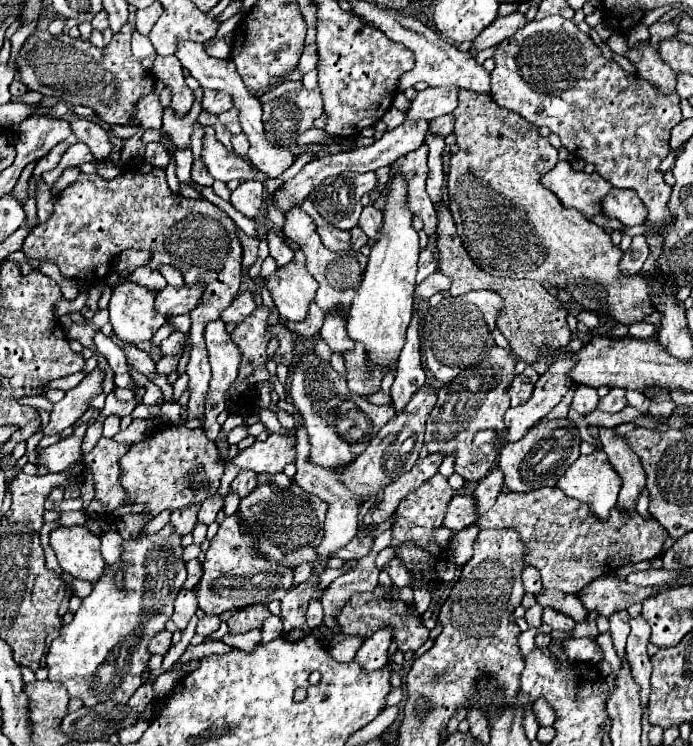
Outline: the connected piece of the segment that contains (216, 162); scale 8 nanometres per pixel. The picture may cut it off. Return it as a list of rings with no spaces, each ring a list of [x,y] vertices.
[[[204,127],[204,149],[202,149],[202,159],[206,163],[208,173],[222,181],[228,183],[232,179],[248,181],[248,179],[262,179],[262,175],[240,155],[230,153],[214,135],[212,127]]]

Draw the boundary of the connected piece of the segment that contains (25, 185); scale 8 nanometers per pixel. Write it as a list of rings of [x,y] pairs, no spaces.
[[[36,162],[28,164],[22,171],[18,182],[14,189],[12,190],[12,196],[20,203],[24,204],[28,199],[28,188],[29,188],[29,179],[32,176],[32,171],[36,166]]]

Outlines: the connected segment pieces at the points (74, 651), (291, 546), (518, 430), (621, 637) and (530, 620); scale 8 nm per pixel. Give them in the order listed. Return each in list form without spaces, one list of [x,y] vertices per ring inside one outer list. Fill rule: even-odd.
[[[170,523],[164,525],[154,535],[140,533],[136,539],[124,541],[120,559],[112,565],[106,565],[104,575],[94,583],[92,593],[82,601],[72,623],[64,625],[62,635],[52,641],[50,653],[46,657],[48,679],[64,683],[70,697],[82,699],[86,707],[92,707],[108,699],[114,699],[118,703],[128,703],[134,691],[144,683],[142,675],[148,669],[148,661],[150,661],[148,643],[152,635],[156,635],[156,631],[162,631],[166,627],[166,621],[172,617],[174,599],[184,585],[186,561],[182,559],[182,555],[184,555],[182,537],[176,535],[176,531],[172,531]],[[118,571],[124,573],[122,587],[116,587],[114,583],[114,575]]]
[[[294,479],[292,487],[284,491],[280,491],[274,481],[262,483],[250,495],[242,497],[238,507],[240,523],[244,523],[244,535],[252,535],[256,539],[254,549],[258,549],[264,559],[288,569],[296,569],[304,561],[316,561],[316,547],[324,537],[324,511],[328,511],[328,503],[316,499],[316,495],[308,495],[302,487],[296,487]]]
[[[576,351],[562,355],[562,357],[560,357],[556,363],[552,363],[552,365],[548,367],[548,371],[538,379],[532,397],[530,397],[526,403],[522,403],[522,405],[518,405],[518,407],[510,407],[510,409],[506,411],[506,415],[504,415],[506,435],[500,435],[500,433],[496,433],[496,431],[478,431],[476,437],[474,437],[474,443],[476,443],[476,445],[484,445],[484,443],[506,445],[508,441],[518,441],[518,439],[522,439],[524,433],[528,431],[528,427],[532,427],[536,421],[540,421],[544,415],[548,415],[548,413],[562,401],[562,397],[568,393],[568,389],[572,387],[572,377],[568,375],[568,371],[572,371],[572,367],[576,365],[576,359],[578,359],[578,353],[576,353]]]
[[[616,611],[616,615],[610,615],[610,635],[616,647],[616,653],[622,657],[624,655],[624,647],[626,647],[626,637],[630,633],[630,625],[628,625],[628,613],[626,611]]]
[[[538,603],[528,608],[524,617],[530,627],[538,627],[542,624],[541,615],[543,609],[544,608]]]

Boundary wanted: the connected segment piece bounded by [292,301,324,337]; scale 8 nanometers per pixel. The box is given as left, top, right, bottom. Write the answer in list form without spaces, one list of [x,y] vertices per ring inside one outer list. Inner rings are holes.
[[[312,301],[308,307],[306,319],[300,323],[294,323],[292,329],[306,335],[306,337],[314,337],[314,335],[318,335],[320,327],[322,327],[322,317],[324,317],[324,311],[320,311],[320,307],[316,307],[316,303]]]

